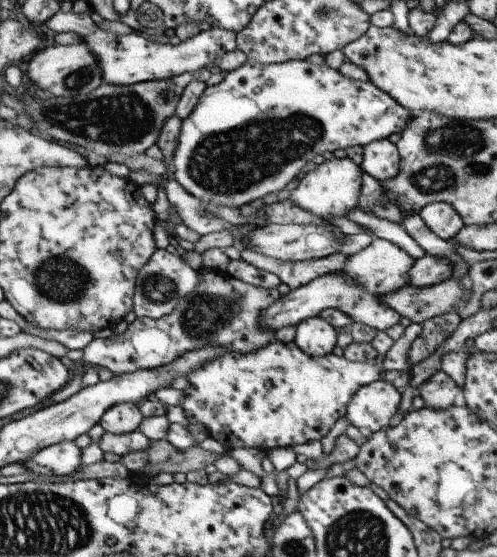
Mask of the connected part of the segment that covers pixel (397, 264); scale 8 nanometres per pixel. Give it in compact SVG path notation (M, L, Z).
M373 237L373 242L368 247L351 255L347 264L343 266L342 273L347 274L353 280L357 280L357 284L363 284L375 296L387 296L387 294L393 294L393 292L408 286L410 283L409 271L412 270L415 263L415 259L393 242Z

